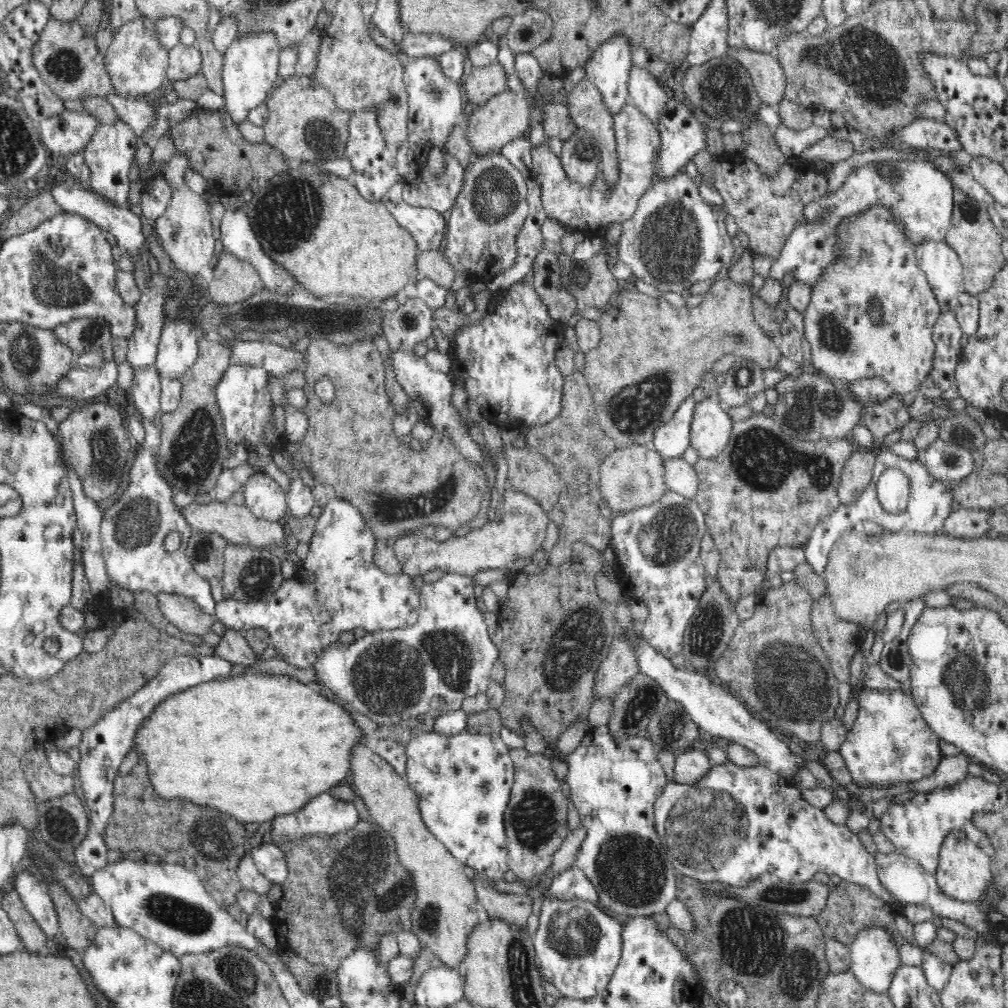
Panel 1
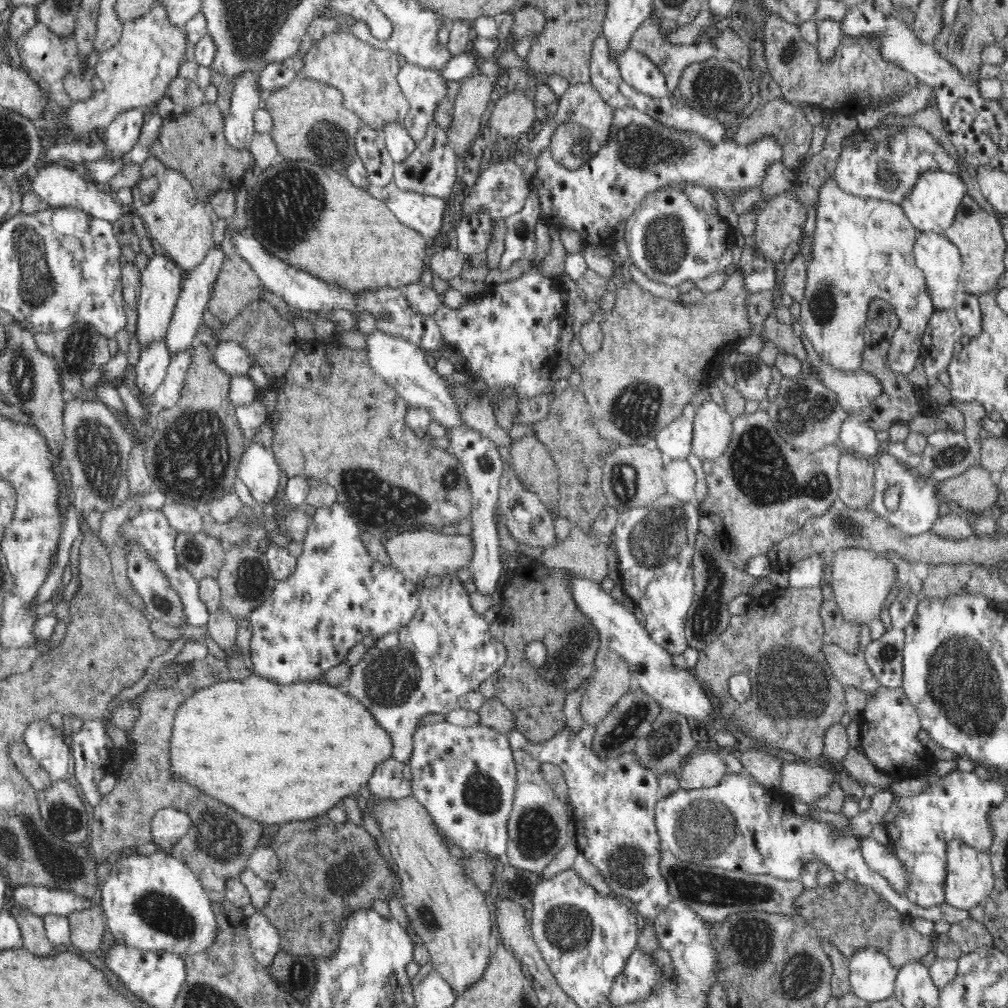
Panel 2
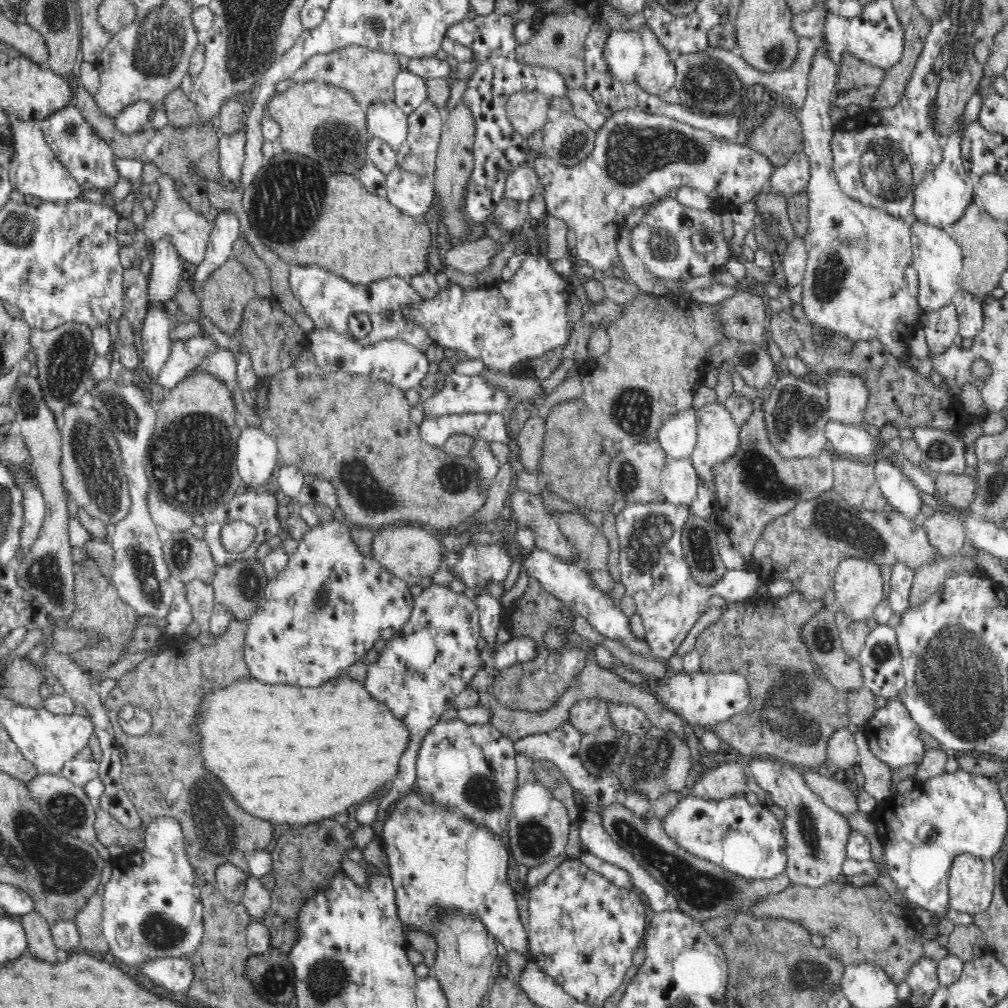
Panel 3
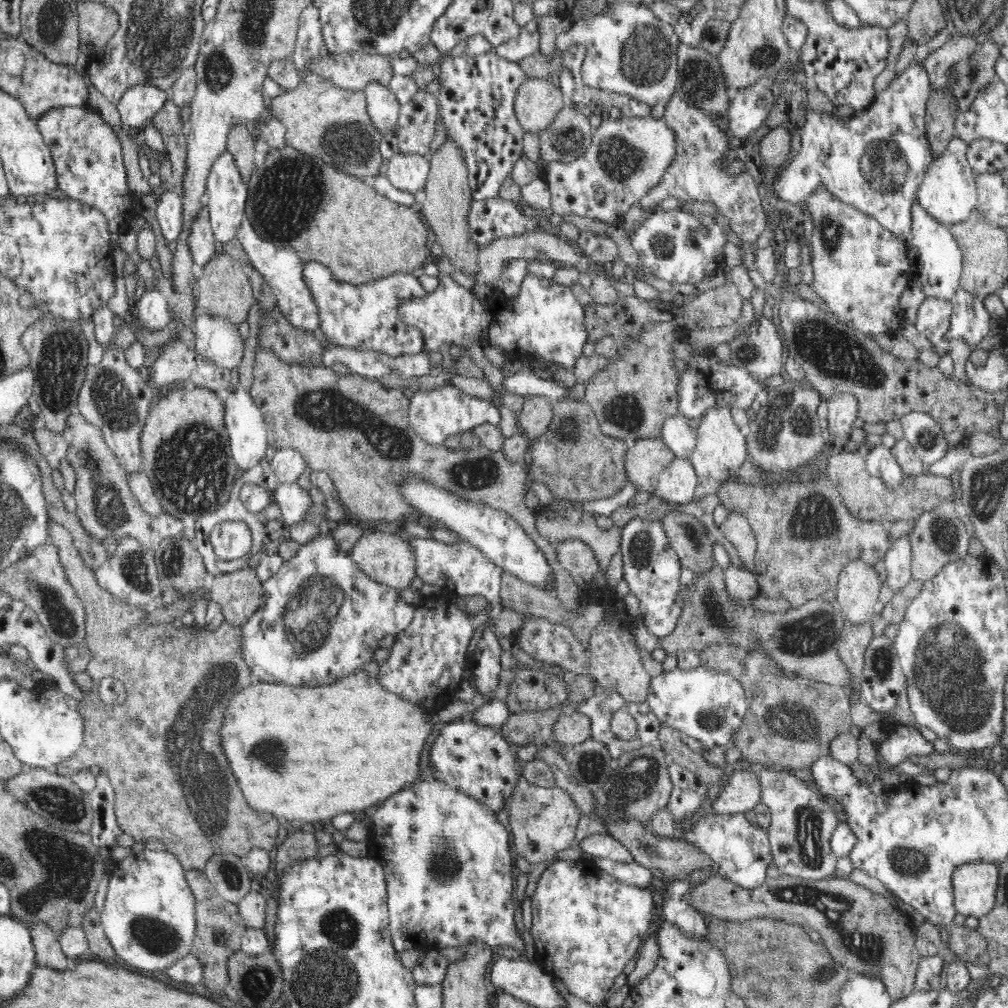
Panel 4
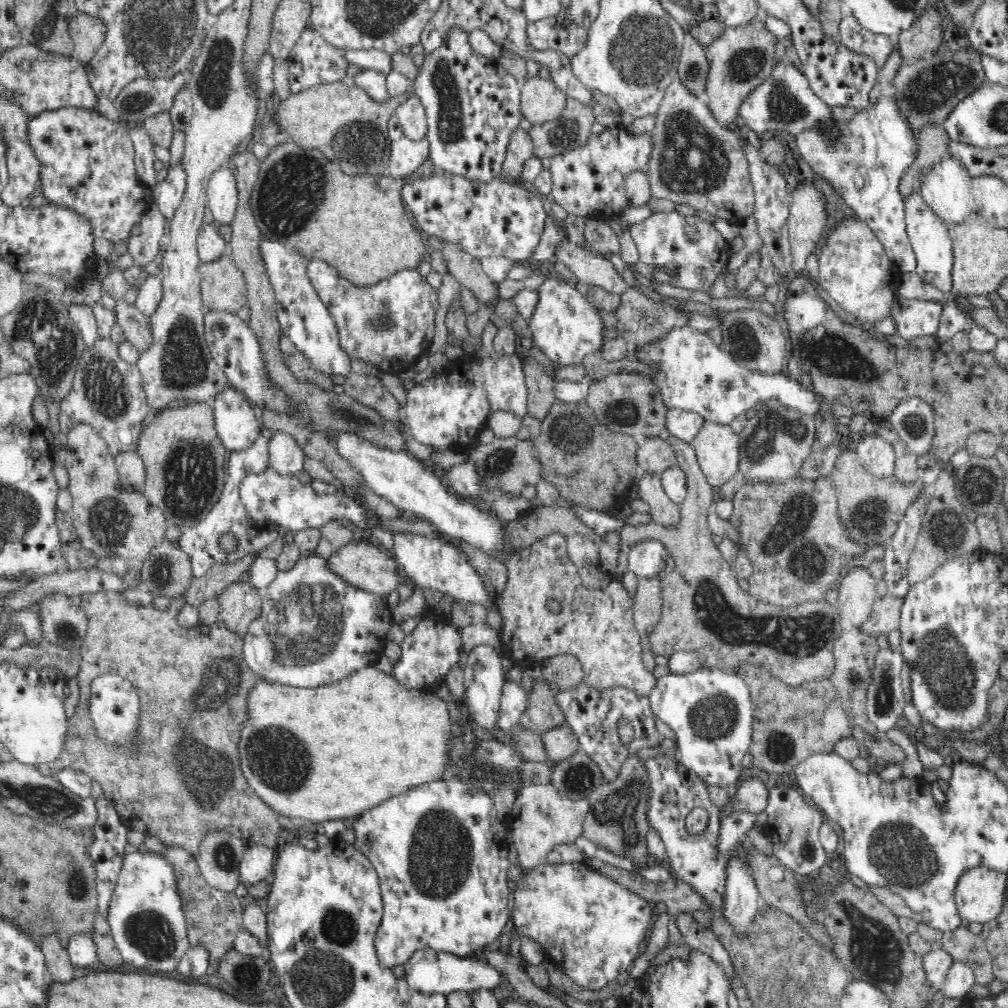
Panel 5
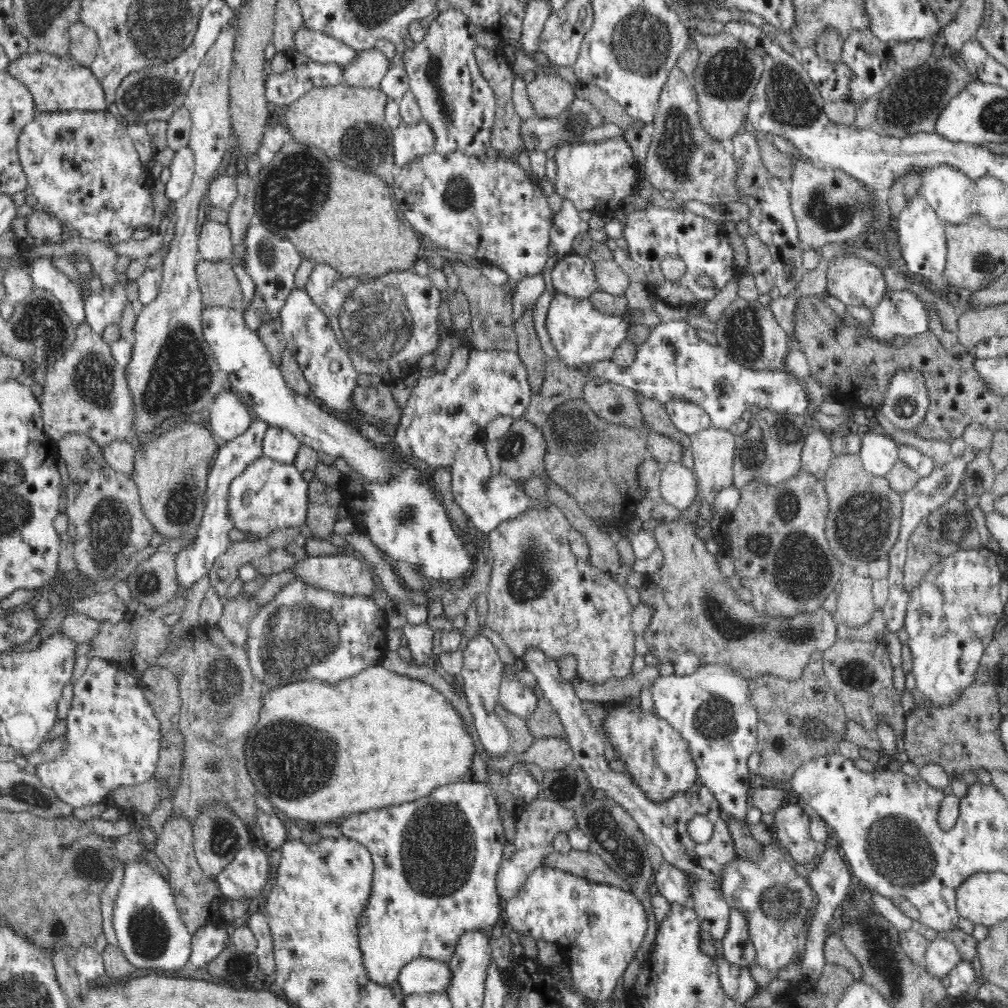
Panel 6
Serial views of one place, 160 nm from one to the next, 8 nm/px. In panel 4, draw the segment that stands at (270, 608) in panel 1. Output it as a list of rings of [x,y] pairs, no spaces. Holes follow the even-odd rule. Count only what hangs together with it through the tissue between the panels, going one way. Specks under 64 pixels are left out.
[[[334,529],[326,533],[321,531],[320,534],[314,536],[310,542],[302,544],[291,560],[283,561],[280,570],[274,573],[266,582],[263,582],[262,604],[242,627],[243,638],[241,641],[243,659],[246,661],[246,664],[250,666],[251,674],[254,676],[256,682],[282,683],[295,687],[324,686],[335,683],[337,680],[340,680],[340,678],[344,678],[354,671],[362,670],[364,664],[373,659],[374,652],[379,648],[378,644],[380,644],[380,640],[382,640],[384,636],[387,634],[396,636],[406,630],[410,622],[412,622],[415,612],[414,605],[402,599],[400,590],[392,589],[391,586],[380,585],[378,582],[372,581],[371,578],[355,564],[348,551],[342,550],[338,546],[333,530]]]

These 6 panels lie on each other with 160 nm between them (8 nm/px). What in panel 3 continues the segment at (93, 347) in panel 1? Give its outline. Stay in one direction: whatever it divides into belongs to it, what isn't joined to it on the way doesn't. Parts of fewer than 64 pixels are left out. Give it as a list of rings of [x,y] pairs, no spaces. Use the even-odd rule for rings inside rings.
[[[63,324],[54,330],[33,329],[28,335],[28,344],[38,357],[38,379],[44,391],[44,401],[61,423],[63,411],[68,404],[79,402],[89,391],[92,381],[88,378],[91,372],[91,356],[93,355],[91,329],[87,324]]]

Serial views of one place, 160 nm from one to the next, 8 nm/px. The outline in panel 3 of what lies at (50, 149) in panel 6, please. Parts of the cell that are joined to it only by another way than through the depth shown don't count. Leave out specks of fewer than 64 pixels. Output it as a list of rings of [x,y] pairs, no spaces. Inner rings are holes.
[[[68,105],[40,122],[42,133],[50,145],[55,158],[68,169],[74,180],[83,188],[104,188],[112,190],[118,179],[114,169],[114,152],[106,144],[82,116],[81,110],[74,105]]]

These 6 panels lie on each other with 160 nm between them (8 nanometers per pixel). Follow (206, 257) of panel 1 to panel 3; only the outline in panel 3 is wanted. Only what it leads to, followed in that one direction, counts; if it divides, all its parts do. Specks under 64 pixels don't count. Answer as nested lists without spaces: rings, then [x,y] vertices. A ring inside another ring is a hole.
[[[161,174],[157,178],[157,182],[159,184],[158,197],[154,200],[153,210],[145,213],[145,221],[142,226],[145,236],[150,243],[163,236],[168,236],[172,239],[178,256],[184,258],[190,264],[200,264],[204,260],[209,245],[212,226],[208,223],[208,219],[205,219],[205,215],[195,211],[187,203],[170,175]]]

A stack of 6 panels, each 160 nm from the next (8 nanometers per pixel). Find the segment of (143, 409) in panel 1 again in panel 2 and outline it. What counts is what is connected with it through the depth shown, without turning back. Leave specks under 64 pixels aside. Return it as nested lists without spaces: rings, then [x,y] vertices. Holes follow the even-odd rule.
[[[165,339],[150,343],[141,350],[136,367],[136,386],[140,393],[149,399],[155,398],[156,390],[161,386],[169,370],[171,356]]]

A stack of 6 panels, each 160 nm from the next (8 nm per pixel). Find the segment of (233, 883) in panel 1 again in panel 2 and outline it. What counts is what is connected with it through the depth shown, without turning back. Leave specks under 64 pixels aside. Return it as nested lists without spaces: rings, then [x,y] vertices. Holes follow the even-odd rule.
[[[240,619],[235,642],[236,654],[232,658],[216,660],[214,656],[206,656],[204,660],[185,662],[186,674],[179,675],[166,690],[160,692],[150,682],[146,692],[137,697],[141,713],[128,736],[128,757],[122,764],[113,790],[101,796],[98,810],[93,812],[89,820],[87,847],[98,864],[108,860],[109,855],[115,852],[132,848],[132,844],[134,848],[142,846],[142,842],[146,842],[146,822],[150,822],[150,818],[159,810],[172,807],[186,813],[191,822],[184,836],[186,842],[180,842],[174,848],[176,858],[190,862],[190,868],[203,884],[207,902],[220,904],[227,901],[226,881],[238,878],[246,869],[250,852],[259,847],[258,840],[262,838],[264,825],[238,814],[214,798],[208,798],[206,794],[200,794],[200,790],[192,788],[190,784],[178,782],[170,766],[169,742],[178,707],[192,693],[217,682],[241,681],[254,674],[251,655],[248,655],[251,651],[251,634],[248,620]]]

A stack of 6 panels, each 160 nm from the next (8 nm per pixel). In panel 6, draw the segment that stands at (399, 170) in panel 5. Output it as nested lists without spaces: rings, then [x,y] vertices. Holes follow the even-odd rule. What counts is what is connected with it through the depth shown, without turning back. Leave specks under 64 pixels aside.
[[[422,120],[414,125],[401,124],[392,131],[394,164],[398,169],[435,151],[434,133],[429,123]]]

